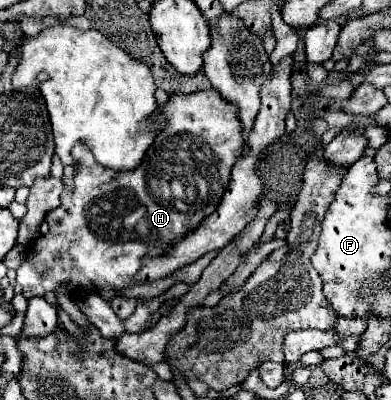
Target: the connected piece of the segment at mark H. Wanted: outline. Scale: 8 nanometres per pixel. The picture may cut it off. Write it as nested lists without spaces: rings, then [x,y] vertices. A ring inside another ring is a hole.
[[[208,89],[190,95],[172,95],[168,105],[162,107],[162,113],[166,115],[168,127],[158,133],[146,151],[144,161],[132,171],[112,171],[102,167],[82,143],[72,149],[72,157],[78,165],[64,167],[62,205],[46,215],[50,231],[30,245],[26,261],[16,271],[16,283],[22,287],[26,299],[44,297],[60,283],[72,283],[76,287],[96,289],[106,301],[110,301],[118,295],[120,287],[132,287],[136,283],[134,275],[138,273],[144,255],[162,255],[174,239],[196,229],[204,217],[216,211],[230,183],[230,171],[244,145],[238,107],[222,99],[216,89]]]

